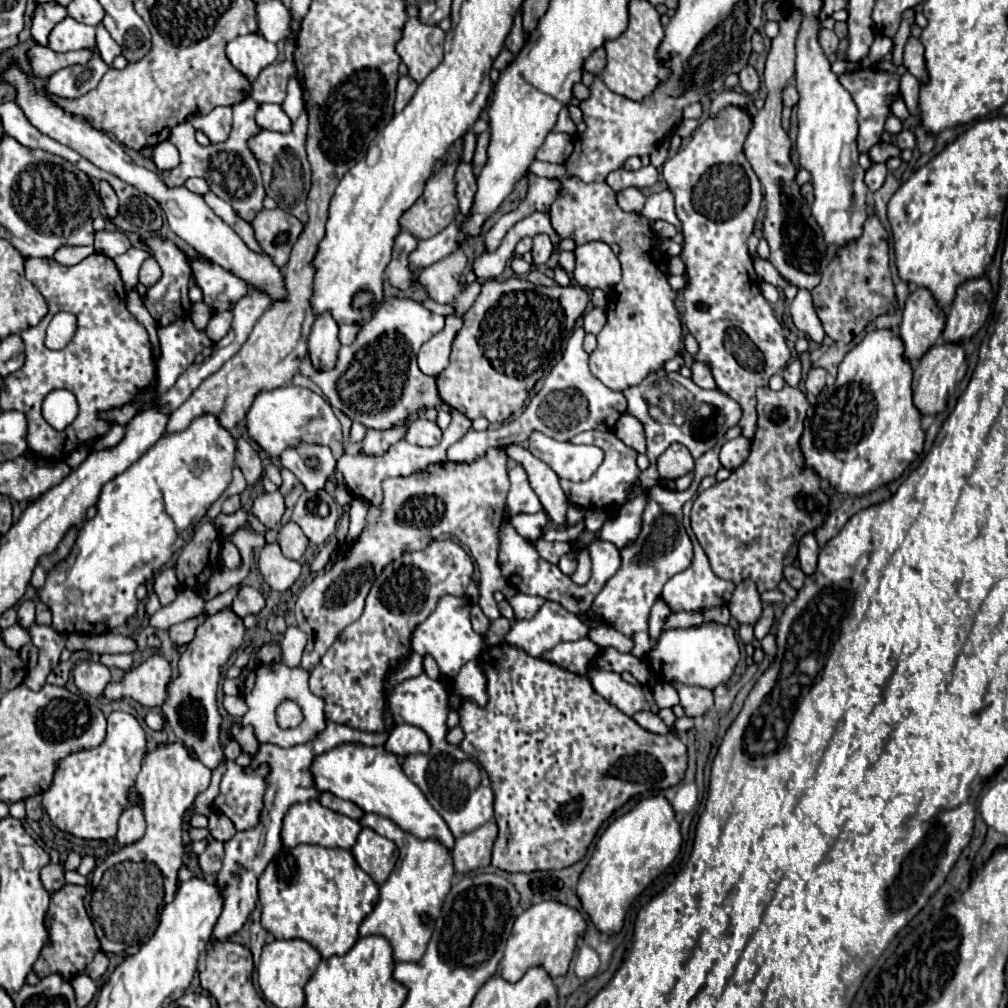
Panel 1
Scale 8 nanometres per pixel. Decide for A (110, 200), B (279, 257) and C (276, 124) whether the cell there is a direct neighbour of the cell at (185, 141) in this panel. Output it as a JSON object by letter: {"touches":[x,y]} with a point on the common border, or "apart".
{"A":"apart","B":{"touches":[256,214]},"C":{"touches":[255,119]}}

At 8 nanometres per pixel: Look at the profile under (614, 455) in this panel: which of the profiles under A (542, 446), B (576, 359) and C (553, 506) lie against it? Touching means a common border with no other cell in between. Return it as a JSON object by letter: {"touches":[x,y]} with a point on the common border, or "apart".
{"A":{"touches":[598,466]},"B":{"touches":[591,429]},"C":{"touches":[563,491]}}

